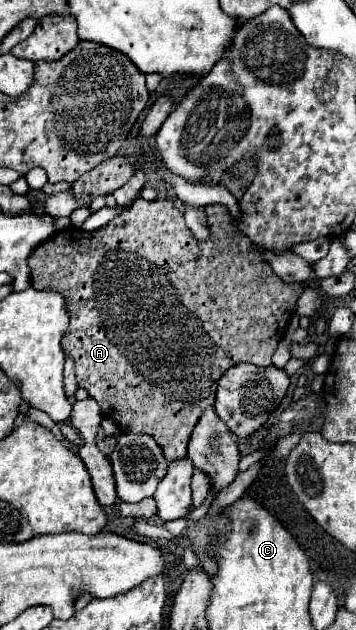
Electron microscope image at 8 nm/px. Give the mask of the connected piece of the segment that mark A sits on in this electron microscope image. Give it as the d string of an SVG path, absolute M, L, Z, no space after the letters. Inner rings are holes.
M139 197L125 215L109 225L89 233L67 229L41 243L29 257L31 287L59 291L65 299L69 327L61 343L63 351L75 359L77 385L87 389L89 397L99 403L101 415L111 419L123 433L151 435L169 463L187 457L189 435L201 413L213 407L217 381L229 367L243 361L259 367L271 365L271 357L303 293L303 285L283 283L265 265L261 249L237 233L223 203L207 205L205 213L209 213L211 235L207 241L197 241L173 201L145 201ZM131 213L143 213L149 227L145 239L131 241L131 221L135 217Z

